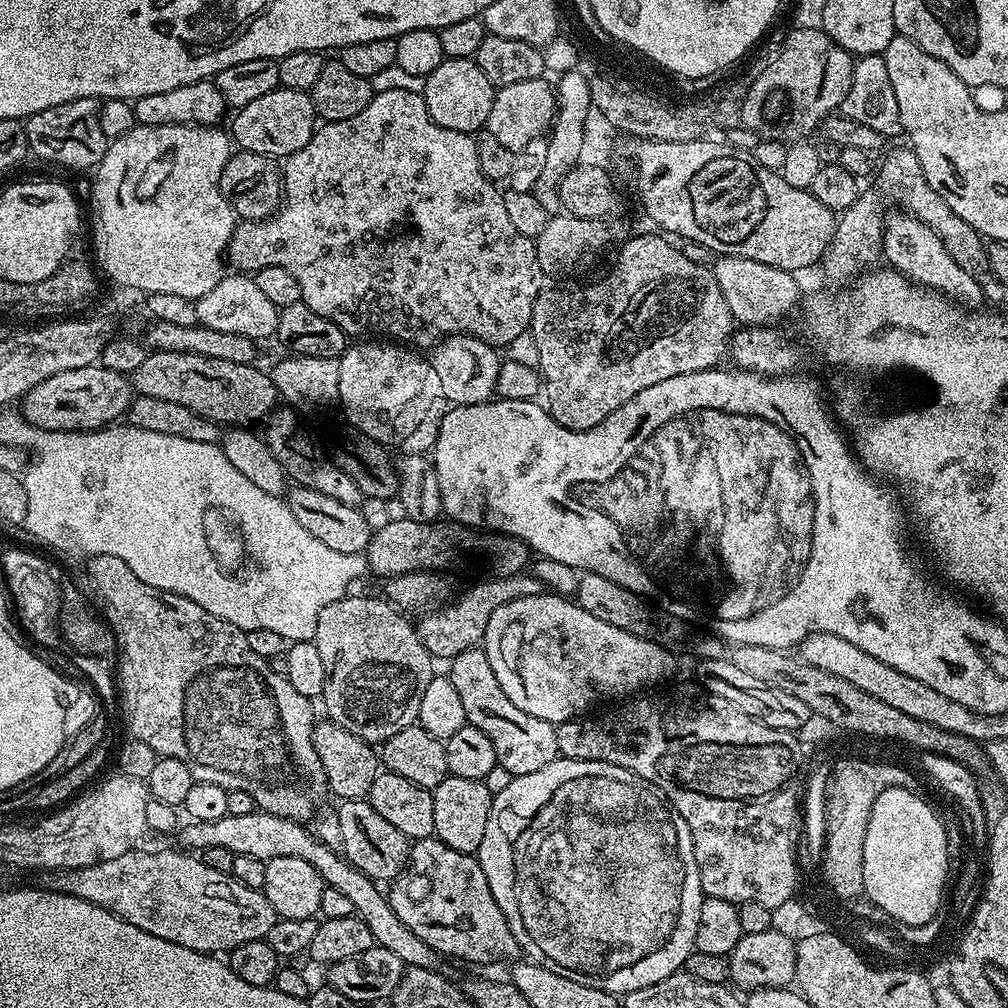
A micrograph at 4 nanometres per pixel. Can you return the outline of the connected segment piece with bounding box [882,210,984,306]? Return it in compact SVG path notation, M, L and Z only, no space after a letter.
M892 210L888 217L883 217L884 248L883 259L906 279L922 288L931 288L961 306L980 306L984 300L984 292L980 289L981 281L962 270L950 258L950 252L942 244L942 238L927 228L917 216L903 210Z

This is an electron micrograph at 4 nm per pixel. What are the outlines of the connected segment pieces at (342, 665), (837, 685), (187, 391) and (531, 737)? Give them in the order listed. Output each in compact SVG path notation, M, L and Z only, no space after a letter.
M345 594L338 602L330 602L330 606L318 614L314 643L318 646L322 666L326 666L322 703L328 711L325 712L327 719L350 730L350 734L362 738L367 744L380 746L394 738L398 730L406 730L406 726L419 721L422 694L426 694L426 686L430 686L434 675L434 657L423 644L417 625L411 624L408 621L411 619L396 605L376 596Z
M737 644L727 653L726 659L734 662L734 666L740 667L755 680L766 682L766 686L774 686L774 690L783 690L786 694L794 694L794 698L810 706L813 716L822 714L829 720L843 724L845 728L860 729L860 732L865 734L873 733L875 737L892 739L897 745L909 740L910 746L917 753L933 752L939 756L948 756L954 762L969 768L977 778L989 775L988 757L985 749L977 741L958 734L950 734L950 730L938 730L938 726L930 726L926 722L918 722L910 718L910 714L902 714L902 710L886 706L882 698L874 698L874 694L858 690L854 682L845 682L843 678L834 678L834 674L826 674L826 670L818 670L818 666L810 666L791 651L753 644Z
M157 349L147 353L142 364L138 366L137 370L131 372L130 383L135 395L159 398L160 400L168 400L170 402L174 402L175 404L181 404L182 406L186 406L186 408L198 413L198 415L206 417L206 419L209 419L212 422L226 426L256 426L256 423L258 423L259 420L260 423L267 421L268 417L272 415L278 404L278 393L275 388L275 384L271 380L269 373L265 371L264 368L262 370L260 369L260 366L257 366L256 364L225 362L220 358L207 358L198 354L183 354L182 351L162 351Z
M477 646L458 654L450 660L450 666L450 679L454 690L458 690L458 698L462 698L465 721L490 738L496 763L510 770L512 777L534 774L534 770L542 770L542 766L550 766L550 762L558 759L556 725L534 718L534 714L526 714L526 710L518 710L518 706L506 698L502 686L498 686L498 678L494 678L494 670L490 670L483 647Z

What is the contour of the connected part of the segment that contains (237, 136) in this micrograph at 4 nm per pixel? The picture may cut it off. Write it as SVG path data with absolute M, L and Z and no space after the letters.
M282 87L270 90L270 94L250 102L250 106L235 109L233 116L236 117L232 120L230 136L235 147L273 158L287 158L290 154L302 150L302 146L310 142L318 127L318 117L311 95Z

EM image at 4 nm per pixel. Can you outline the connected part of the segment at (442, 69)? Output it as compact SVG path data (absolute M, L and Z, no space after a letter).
M445 59L434 74L424 77L423 98L426 110L438 126L446 126L446 130L458 130L476 134L487 125L490 118L490 106L494 106L496 89L492 87L490 78L478 70L475 59Z

